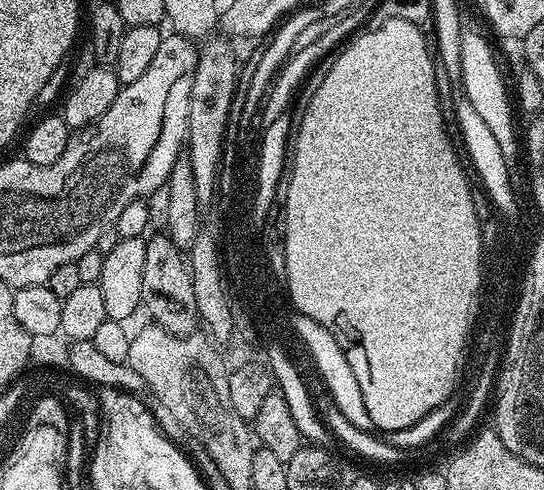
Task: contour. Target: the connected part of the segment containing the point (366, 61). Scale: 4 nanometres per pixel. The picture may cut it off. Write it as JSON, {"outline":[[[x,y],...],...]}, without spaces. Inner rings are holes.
{"outline":[[[391,17],[380,27],[357,36],[355,40],[352,38],[338,52],[340,55],[336,57],[335,64],[324,73],[319,88],[312,93],[303,111],[303,120],[300,123],[298,120],[293,135],[293,166],[285,183],[287,208],[281,220],[287,289],[293,289],[293,294],[289,296],[290,306],[295,306],[303,319],[312,319],[334,335],[339,348],[347,355],[353,377],[357,377],[357,385],[361,385],[365,409],[369,409],[372,424],[383,431],[406,432],[415,426],[418,419],[424,419],[433,409],[444,406],[447,398],[454,393],[455,382],[459,379],[459,358],[463,355],[463,338],[469,335],[468,307],[473,302],[476,279],[479,279],[475,226],[481,223],[481,215],[478,210],[467,215],[467,194],[473,191],[473,187],[463,180],[463,167],[455,163],[454,149],[447,147],[446,129],[439,128],[439,95],[435,92],[437,67],[432,52],[427,52],[423,34],[409,21]]]}

